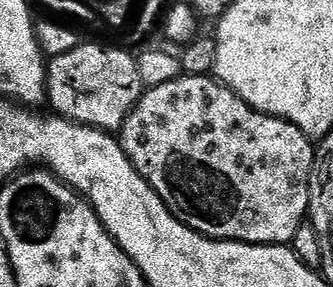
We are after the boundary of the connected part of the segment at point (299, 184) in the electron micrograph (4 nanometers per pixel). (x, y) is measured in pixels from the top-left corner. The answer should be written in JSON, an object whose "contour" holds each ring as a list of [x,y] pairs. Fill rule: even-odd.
{"contour":[[[177,74],[166,85],[149,87],[144,96],[134,105],[130,117],[126,117],[123,127],[118,132],[121,147],[124,148],[126,157],[138,169],[138,173],[162,197],[162,201],[168,207],[178,221],[182,221],[190,229],[202,233],[207,239],[226,239],[233,243],[259,243],[261,245],[288,245],[291,244],[294,233],[298,233],[300,226],[308,219],[308,186],[310,185],[310,173],[312,162],[316,156],[313,140],[302,134],[293,123],[287,123],[273,115],[264,115],[254,110],[238,93],[234,93],[226,84],[211,74],[187,75]]]}

